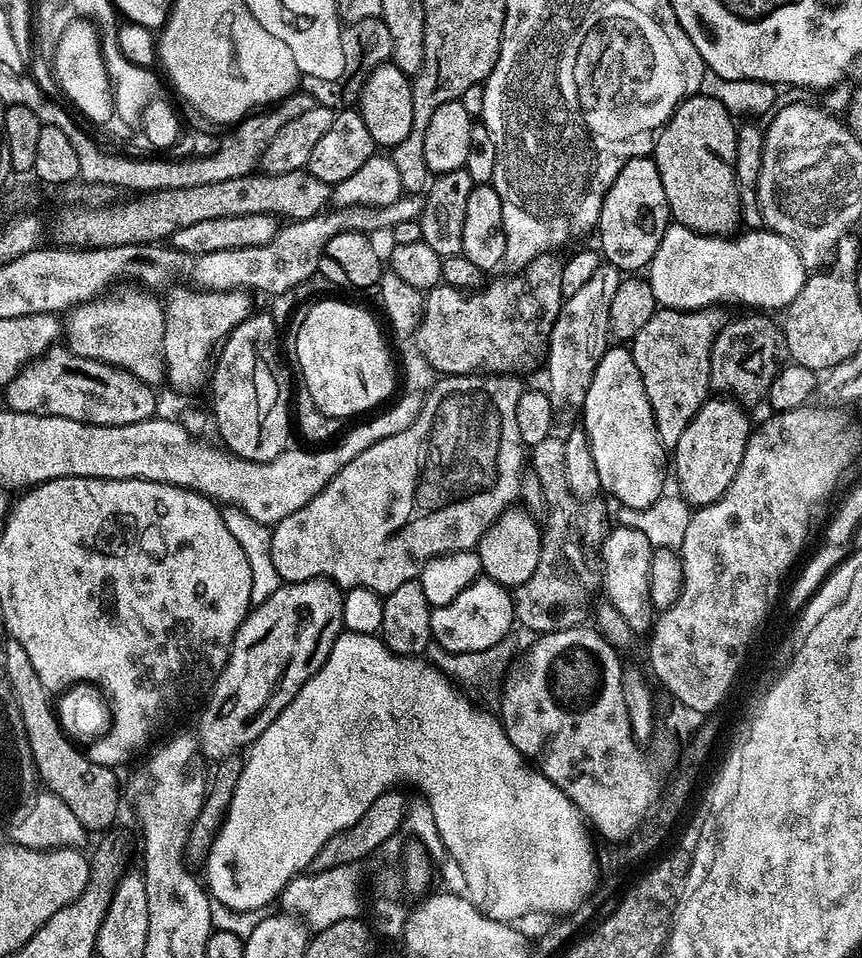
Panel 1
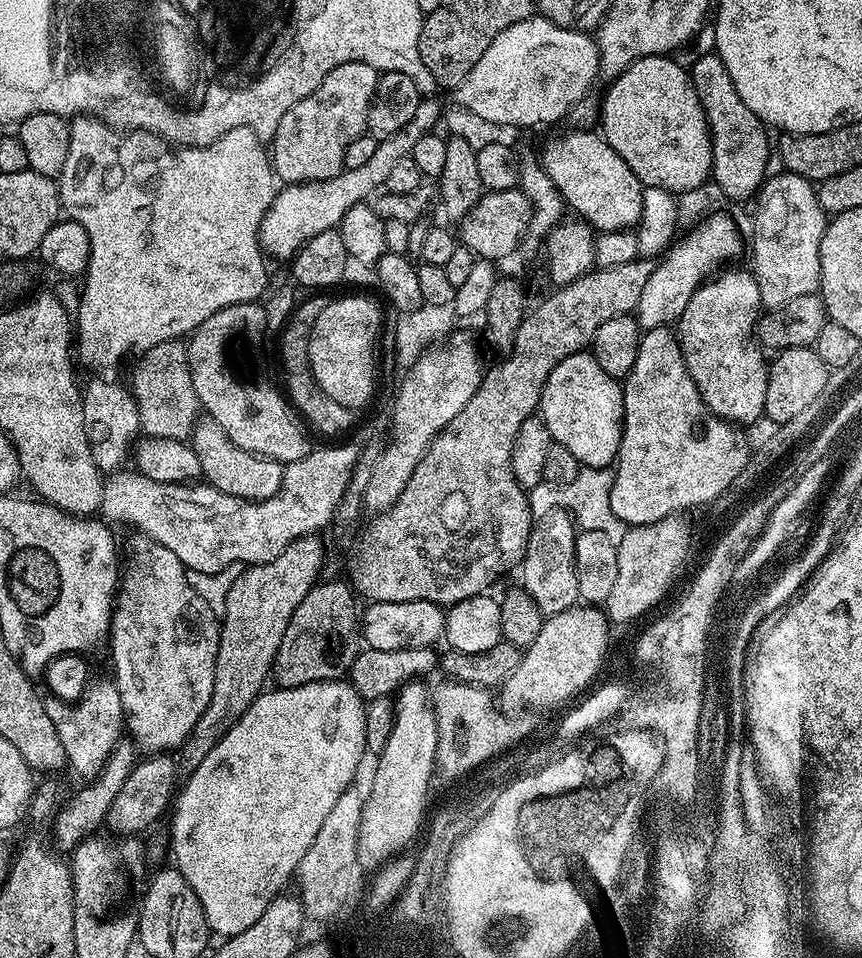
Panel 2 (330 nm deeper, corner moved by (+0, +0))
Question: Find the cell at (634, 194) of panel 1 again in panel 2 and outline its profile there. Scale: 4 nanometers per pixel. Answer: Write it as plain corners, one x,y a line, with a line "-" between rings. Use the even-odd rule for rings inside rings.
599,131
593,132
568,132
565,136
556,136
544,144
544,153
538,157
544,172
554,182
558,194
563,198
565,205
572,208
577,217
584,223
592,225
596,232
623,232
632,230
640,223
642,214
642,194
645,187
640,179
622,162
618,150
610,146

